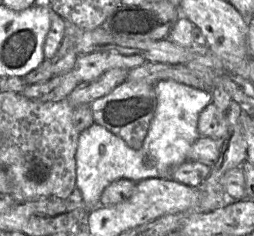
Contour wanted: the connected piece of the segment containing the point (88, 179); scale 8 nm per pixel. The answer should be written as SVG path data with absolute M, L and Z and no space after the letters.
M173 80L158 81L155 92L155 115L140 148L131 148L122 138L96 123L80 133L75 156L76 187L90 210L100 204L100 196L110 183L121 178L135 182L147 178L169 178L174 168L187 161L192 144L200 137L198 118L212 101L211 92Z

